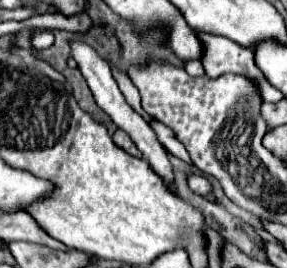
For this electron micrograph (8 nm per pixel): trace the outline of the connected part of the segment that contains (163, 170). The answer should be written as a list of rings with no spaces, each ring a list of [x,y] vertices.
[[[73,42],[71,48],[73,48],[73,58],[77,60],[79,70],[81,70],[81,74],[85,76],[85,80],[87,80],[91,92],[93,92],[93,98],[95,98],[97,106],[99,106],[101,110],[105,110],[105,114],[109,114],[109,118],[111,118],[121,130],[125,130],[125,132],[129,134],[129,138],[135,142],[135,146],[137,146],[137,148],[141,150],[141,154],[147,158],[147,162],[151,164],[151,168],[173,188],[173,184],[171,184],[171,182],[173,182],[171,164],[169,164],[169,160],[167,160],[167,154],[165,154],[163,146],[159,144],[159,140],[157,140],[155,132],[151,130],[151,126],[125,102],[125,98],[123,98],[123,94],[121,94],[121,90],[119,90],[119,86],[117,86],[117,82],[115,82],[115,78],[113,78],[113,74],[111,74],[109,64],[107,64],[91,46],[87,46],[87,44],[83,44],[83,42]]]

